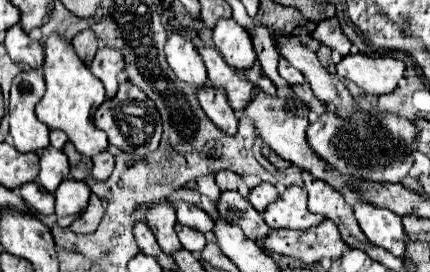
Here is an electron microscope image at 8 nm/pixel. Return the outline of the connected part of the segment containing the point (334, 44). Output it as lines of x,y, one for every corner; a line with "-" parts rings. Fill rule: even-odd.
329,18
329,20
323,20
321,24
317,24
317,28
311,36
317,42
321,42
323,46
329,46
331,50
337,50
341,56
347,56
349,50
351,50
351,42
341,32
341,26
339,26
337,18

